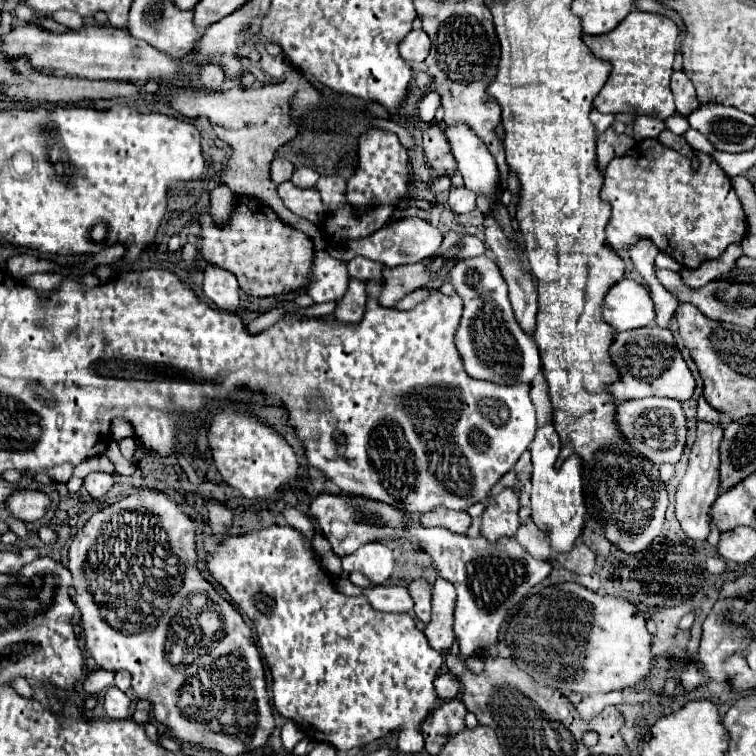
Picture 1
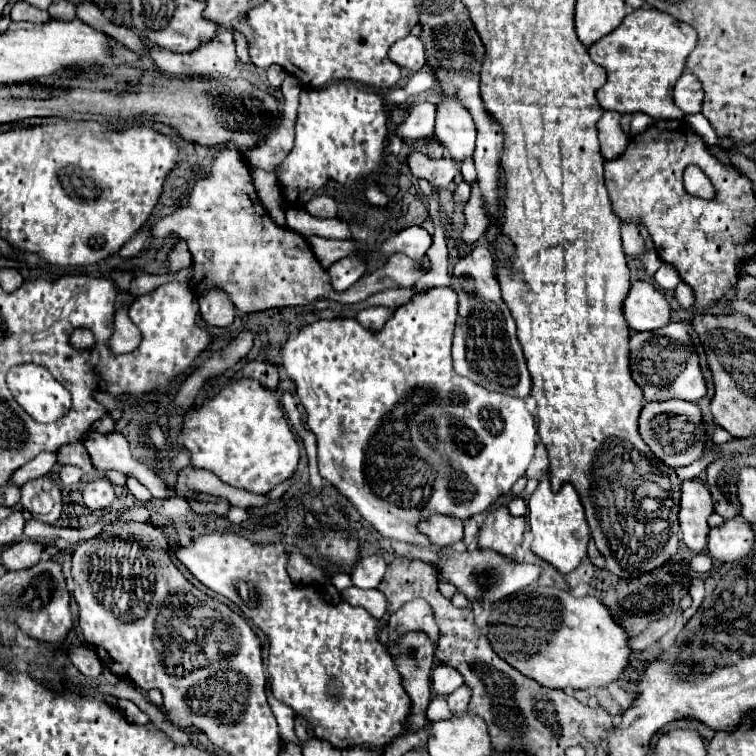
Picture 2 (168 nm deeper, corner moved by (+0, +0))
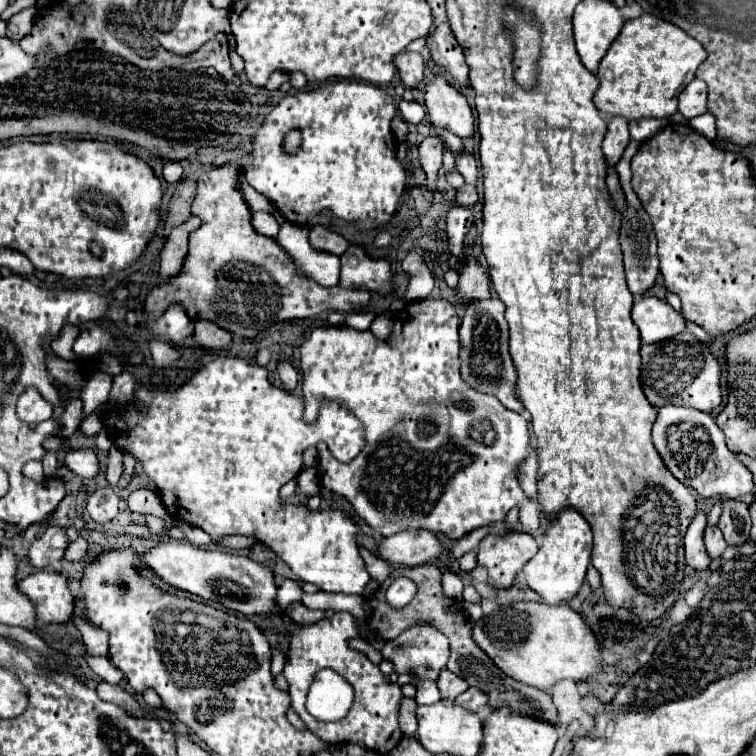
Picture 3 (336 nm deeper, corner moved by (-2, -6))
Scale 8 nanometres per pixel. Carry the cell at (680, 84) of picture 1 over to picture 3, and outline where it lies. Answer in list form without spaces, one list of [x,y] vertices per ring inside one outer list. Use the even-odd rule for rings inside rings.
[[[694,78],[678,96],[678,110],[684,118],[694,118],[704,114],[708,108],[708,88],[706,82]]]

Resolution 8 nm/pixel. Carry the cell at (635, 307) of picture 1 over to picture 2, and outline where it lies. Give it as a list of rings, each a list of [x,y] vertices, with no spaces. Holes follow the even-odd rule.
[[[638,280],[624,300],[624,316],[634,332],[656,330],[670,322],[670,306],[652,282]]]

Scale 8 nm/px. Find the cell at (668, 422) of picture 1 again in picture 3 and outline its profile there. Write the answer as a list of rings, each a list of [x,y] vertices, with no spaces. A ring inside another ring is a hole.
[[[672,404],[658,408],[658,416],[652,426],[652,442],[658,454],[664,458],[666,468],[682,484],[696,488],[704,498],[742,498],[754,492],[752,472],[728,450],[722,430],[716,426],[716,420],[708,412]]]

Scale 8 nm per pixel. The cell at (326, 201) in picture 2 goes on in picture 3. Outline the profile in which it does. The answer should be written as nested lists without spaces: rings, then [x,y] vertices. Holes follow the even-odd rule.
[[[312,226],[310,228],[310,244],[318,250],[326,250],[332,254],[342,254],[348,248],[348,240],[344,240],[340,234],[328,230],[326,226]]]

